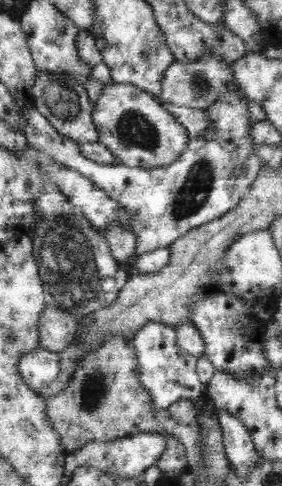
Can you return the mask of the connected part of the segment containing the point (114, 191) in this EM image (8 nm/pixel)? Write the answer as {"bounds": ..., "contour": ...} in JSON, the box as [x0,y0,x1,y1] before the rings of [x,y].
{"bounds":[21,82,263,263],"contour":[[[237,82],[232,83],[232,87],[228,87],[228,91],[224,91],[224,95],[220,95],[220,99],[216,99],[216,102],[212,103],[212,107],[206,109],[206,116],[210,122],[210,133],[207,134],[207,137],[190,136],[188,145],[185,147],[184,153],[180,155],[180,159],[177,159],[172,165],[158,168],[128,167],[120,163],[114,165],[99,164],[88,159],[82,155],[74,140],[58,133],[50,121],[32,103],[24,102],[24,100],[21,101],[23,103],[21,115],[25,119],[25,132],[23,134],[29,145],[43,151],[62,167],[79,171],[84,177],[90,179],[98,189],[113,195],[120,206],[124,207],[124,210],[128,210],[130,227],[137,238],[135,263],[142,255],[164,247],[169,249],[176,239],[186,235],[188,231],[227,214],[238,205],[243,195],[250,189],[252,182],[262,169],[263,163],[259,157],[255,156],[255,151],[251,147],[254,143],[249,134],[249,121],[252,119],[249,119],[246,100],[247,97],[240,90]]]}

